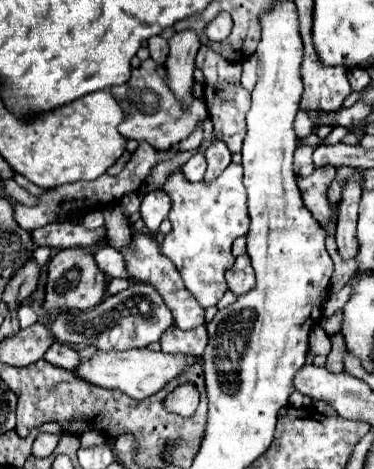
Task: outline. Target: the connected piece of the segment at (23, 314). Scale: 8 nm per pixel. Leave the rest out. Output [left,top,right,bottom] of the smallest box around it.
[17,304,36,329]

